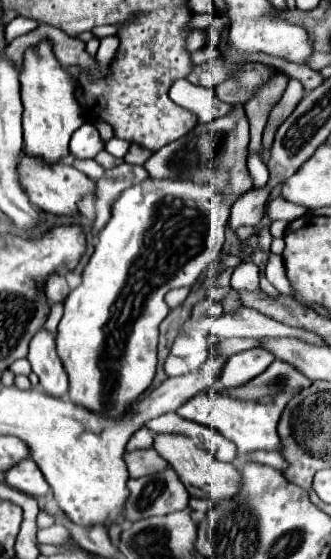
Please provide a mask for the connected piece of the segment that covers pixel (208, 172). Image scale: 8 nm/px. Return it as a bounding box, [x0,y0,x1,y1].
[143,105,253,205]

